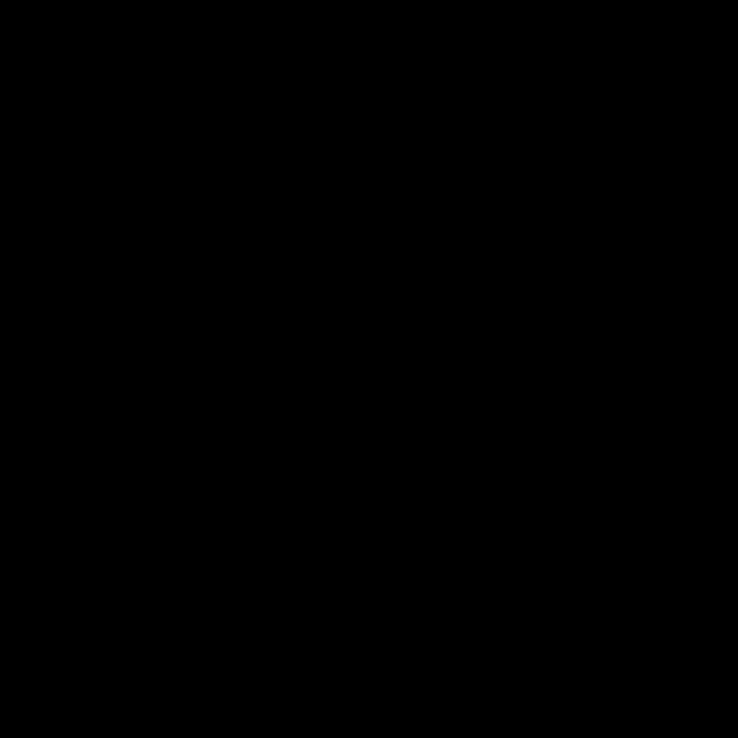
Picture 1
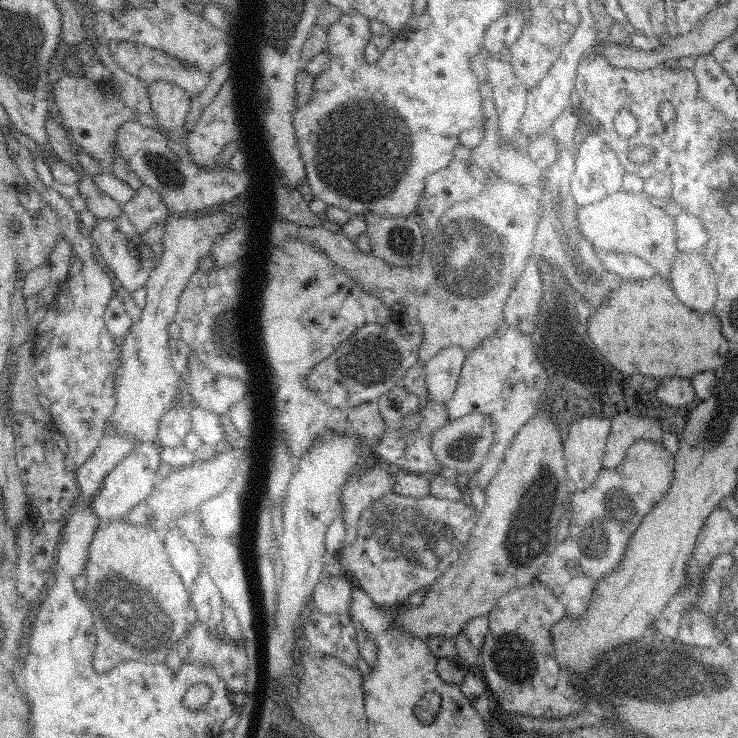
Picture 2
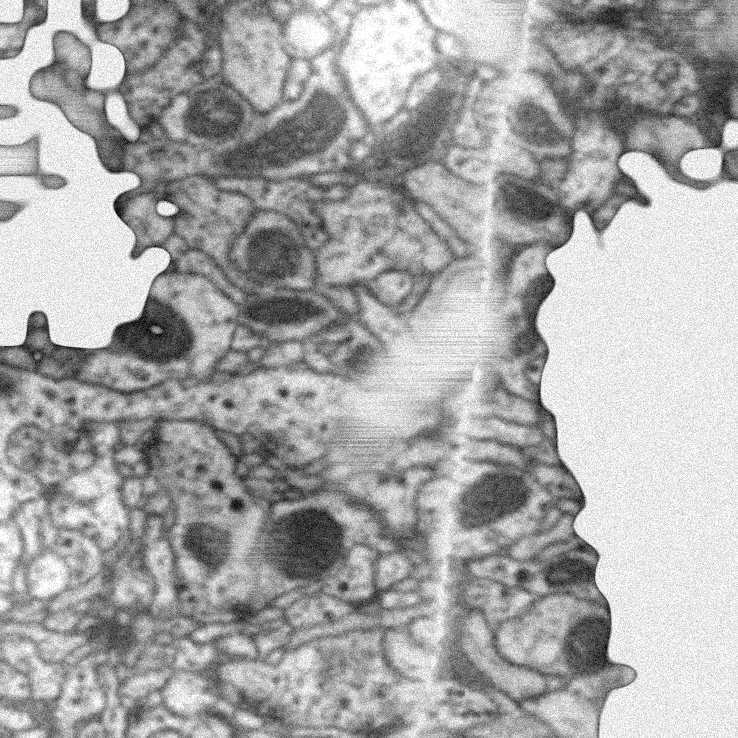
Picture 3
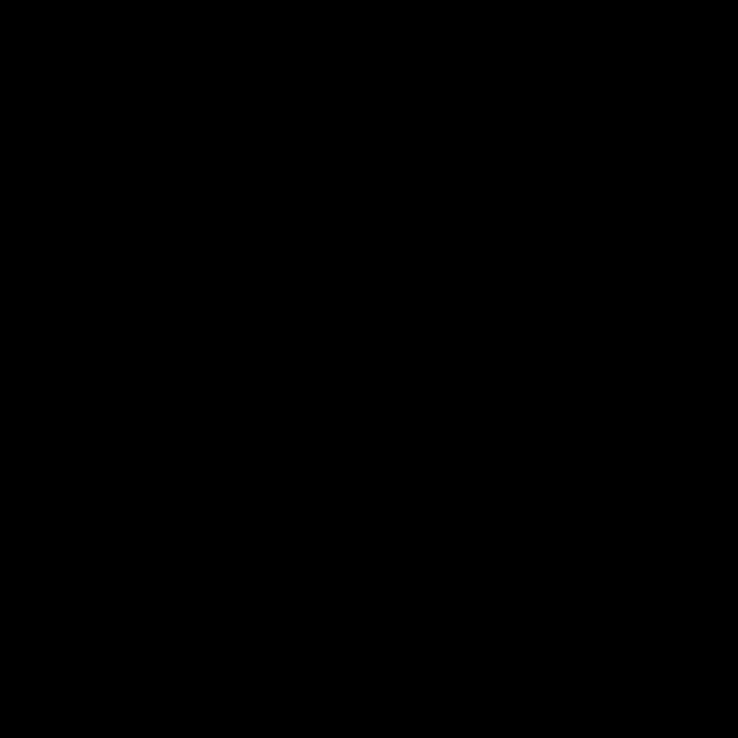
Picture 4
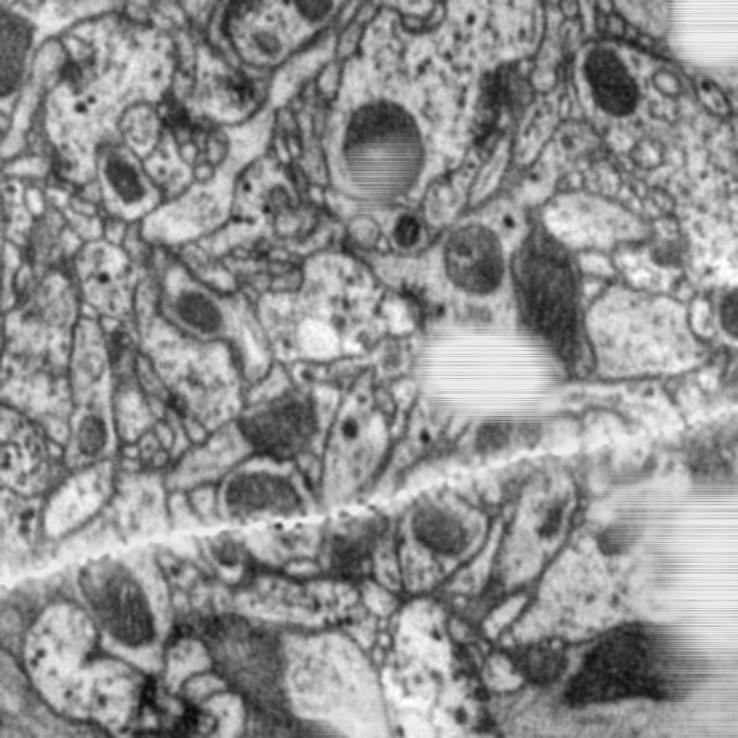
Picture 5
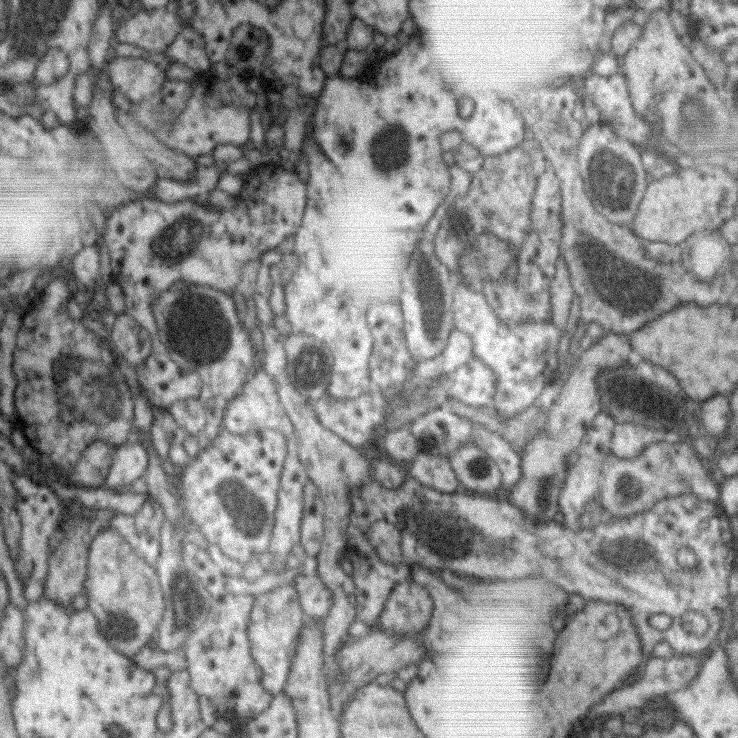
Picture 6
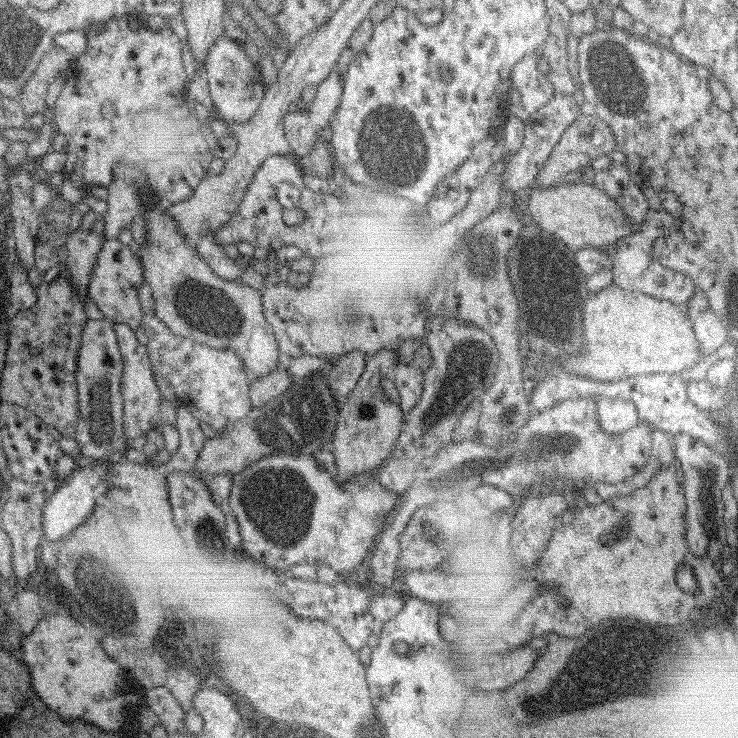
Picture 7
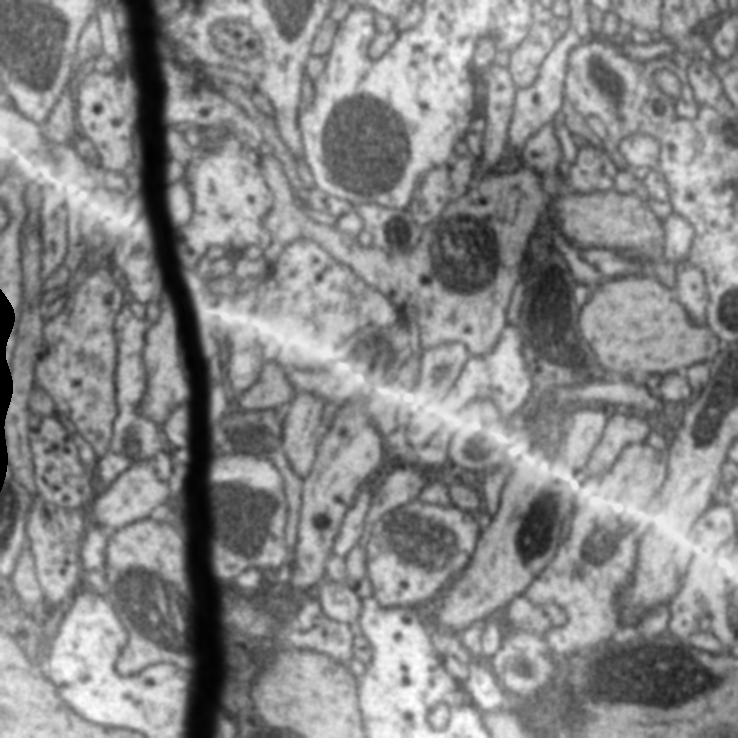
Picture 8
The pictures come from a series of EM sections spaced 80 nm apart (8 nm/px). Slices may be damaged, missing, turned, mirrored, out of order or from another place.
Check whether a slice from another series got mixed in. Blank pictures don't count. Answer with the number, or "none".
none

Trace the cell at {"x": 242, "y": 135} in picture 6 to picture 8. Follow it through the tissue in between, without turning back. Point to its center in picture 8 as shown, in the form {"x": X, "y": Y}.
{"x": 188, "y": 100}

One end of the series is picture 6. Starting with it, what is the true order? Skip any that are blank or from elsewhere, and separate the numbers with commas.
6, 3, 2, 8, 5, 7

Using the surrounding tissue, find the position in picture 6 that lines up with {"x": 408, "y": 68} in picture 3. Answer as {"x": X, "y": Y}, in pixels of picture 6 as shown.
{"x": 684, "y": 366}

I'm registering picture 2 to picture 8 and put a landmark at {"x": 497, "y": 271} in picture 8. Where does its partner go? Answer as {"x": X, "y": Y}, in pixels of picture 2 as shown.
{"x": 500, "y": 274}

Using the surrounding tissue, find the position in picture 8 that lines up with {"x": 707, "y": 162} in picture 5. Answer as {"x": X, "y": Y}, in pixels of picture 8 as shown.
{"x": 703, "y": 156}

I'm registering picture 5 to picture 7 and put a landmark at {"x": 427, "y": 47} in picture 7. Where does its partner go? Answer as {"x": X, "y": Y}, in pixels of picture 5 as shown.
{"x": 419, "y": 49}

